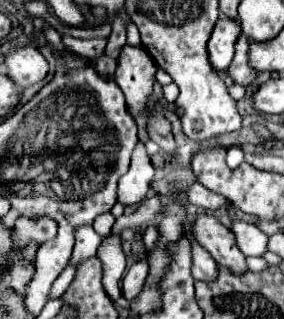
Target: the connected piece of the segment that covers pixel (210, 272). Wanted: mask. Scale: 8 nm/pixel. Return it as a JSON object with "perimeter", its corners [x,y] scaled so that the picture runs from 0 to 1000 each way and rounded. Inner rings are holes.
{"perimeter":[[[673,759],[673,803],[680,803],[673,859],[680,859],[687,878],[743,878],[743,871],[757,871],[764,821],[743,809],[743,796],[701,759]]]}

